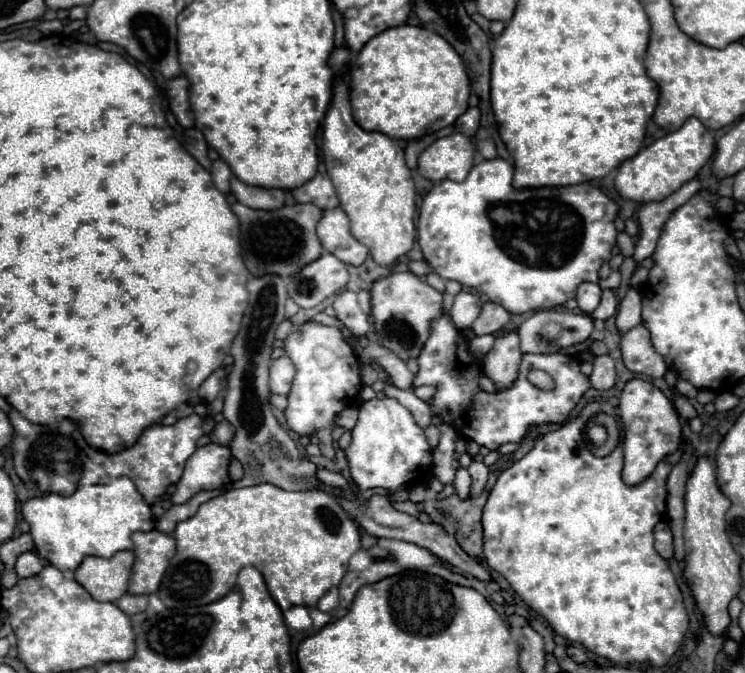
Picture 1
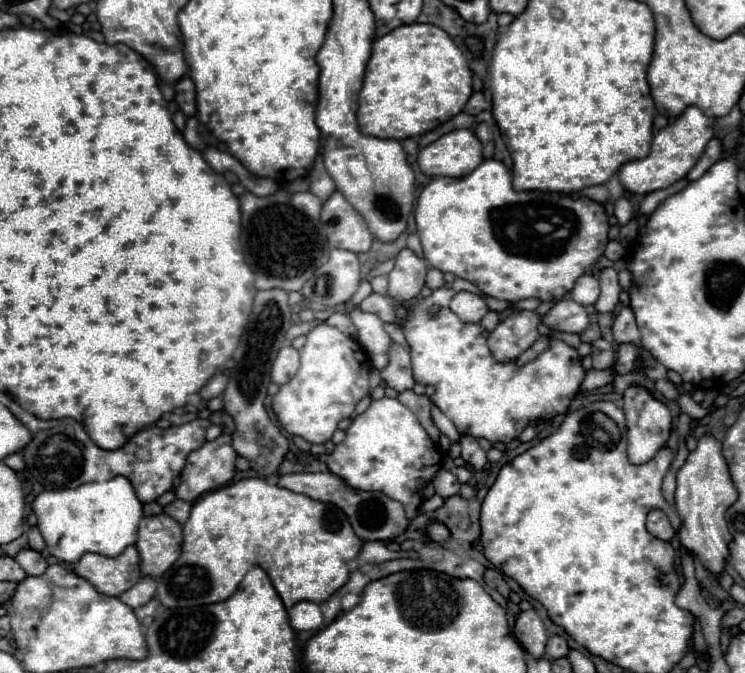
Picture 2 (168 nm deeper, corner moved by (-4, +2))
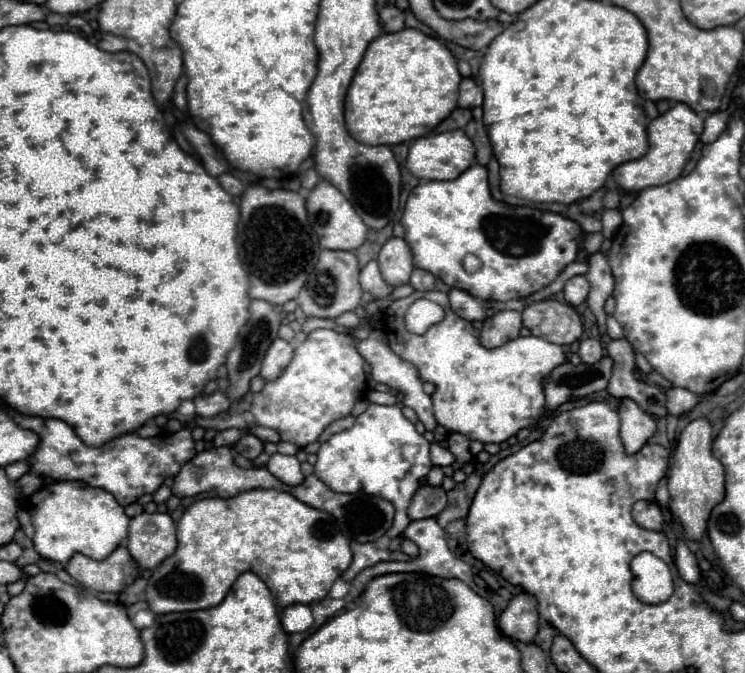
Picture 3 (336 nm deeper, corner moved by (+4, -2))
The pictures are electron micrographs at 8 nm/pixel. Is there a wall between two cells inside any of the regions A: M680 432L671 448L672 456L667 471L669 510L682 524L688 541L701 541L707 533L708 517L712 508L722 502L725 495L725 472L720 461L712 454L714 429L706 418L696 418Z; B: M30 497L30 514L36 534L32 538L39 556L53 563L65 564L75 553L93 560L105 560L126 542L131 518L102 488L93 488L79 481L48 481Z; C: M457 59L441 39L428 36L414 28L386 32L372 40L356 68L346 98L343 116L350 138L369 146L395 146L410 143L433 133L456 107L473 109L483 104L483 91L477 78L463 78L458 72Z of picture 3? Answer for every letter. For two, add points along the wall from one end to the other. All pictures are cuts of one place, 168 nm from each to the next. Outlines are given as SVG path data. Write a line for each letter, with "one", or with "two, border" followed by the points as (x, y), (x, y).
A: one
B: one
C: two, border (463, 78), (458, 84), (458, 97), (456, 100), (458, 106)

